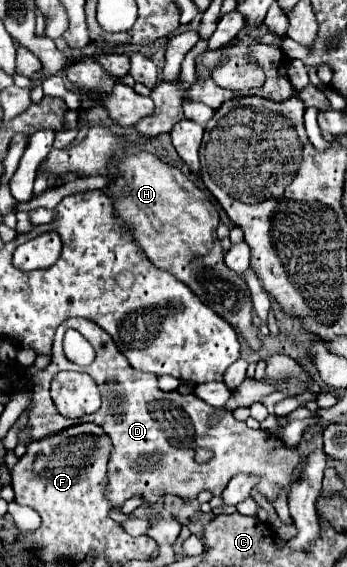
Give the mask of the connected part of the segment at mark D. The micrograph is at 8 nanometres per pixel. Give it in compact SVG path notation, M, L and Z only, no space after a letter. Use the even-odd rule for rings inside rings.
M76 317L60 323L54 337L54 353L50 365L44 371L34 371L32 367L20 371L16 389L28 391L32 399L28 419L28 425L32 429L30 441L42 439L48 433L62 431L82 421L94 421L110 435L114 451L108 463L108 499L114 507L122 507L122 503L134 495L142 495L144 503L154 503L166 493L182 499L196 499L200 491L220 495L228 481L240 473L260 477L260 481L256 483L256 491L264 495L268 503L274 503L282 493L290 495L294 471L300 469L304 463L298 447L288 447L286 443L282 443L280 437L270 435L268 431L248 429L248 425L244 421L234 419L230 411L220 411L196 397L194 393L180 395L178 391L160 391L156 387L156 377L130 367L128 359L118 351L112 337L90 319ZM66 329L80 331L92 343L96 359L88 367L82 367L82 371L90 373L102 391L102 407L98 409L98 413L84 415L78 419L68 419L60 415L50 397L50 381L58 371L78 371L78 365L68 361L62 349ZM216 411L220 413L220 419L218 423L210 425L208 421ZM196 449L212 451L212 459L204 465L196 463Z

